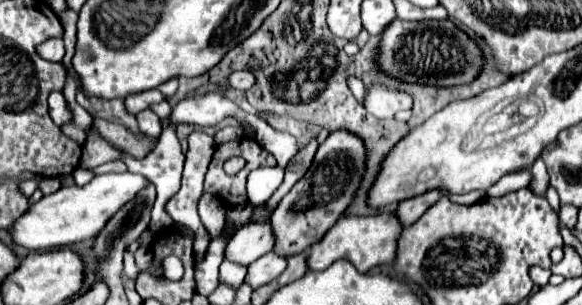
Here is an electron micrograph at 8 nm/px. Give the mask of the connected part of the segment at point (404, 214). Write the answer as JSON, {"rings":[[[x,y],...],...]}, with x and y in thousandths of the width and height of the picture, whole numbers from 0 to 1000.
{"rings":[[[737,626],[730,633],[727,646],[710,646],[710,652],[699,652],[699,659],[689,659],[679,685],[679,711],[686,718],[686,731],[692,744],[699,738],[710,738],[758,639],[768,639],[768,633],[747,633],[747,626]]]}

